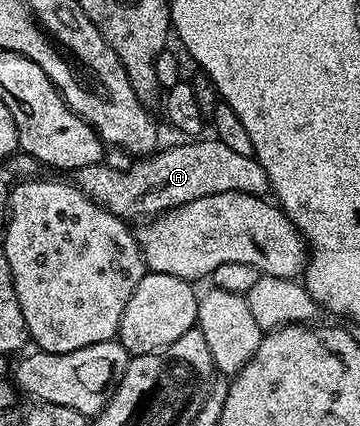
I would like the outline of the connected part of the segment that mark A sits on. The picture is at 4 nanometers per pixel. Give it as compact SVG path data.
M213 136L182 140L179 146L159 149L135 162L138 163L127 170L113 170L107 164L85 166L73 175L73 185L123 220L157 218L172 208L200 200L202 196L216 196L220 192L244 192L259 196L271 193L270 181L257 158L240 156Z

